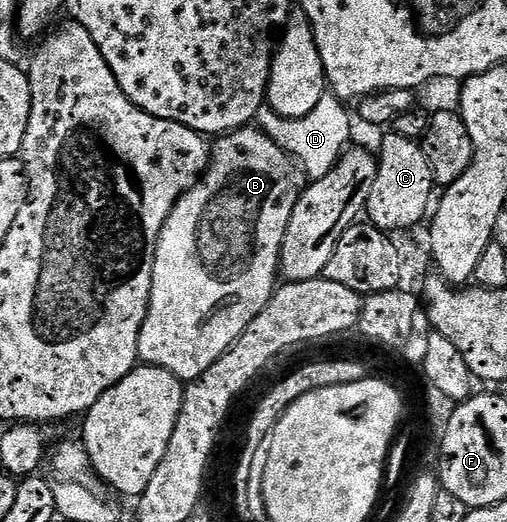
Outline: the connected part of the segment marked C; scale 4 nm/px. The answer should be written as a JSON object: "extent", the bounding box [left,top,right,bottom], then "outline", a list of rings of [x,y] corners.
{"extent":[366,133,434,233],"outline":[[[388,133],[380,143],[380,151],[378,150],[374,189],[370,189],[366,208],[367,222],[375,225],[379,231],[389,233],[416,227],[423,221],[424,214],[426,219],[433,206],[432,191],[434,192],[434,180],[423,146],[417,140]]]}

